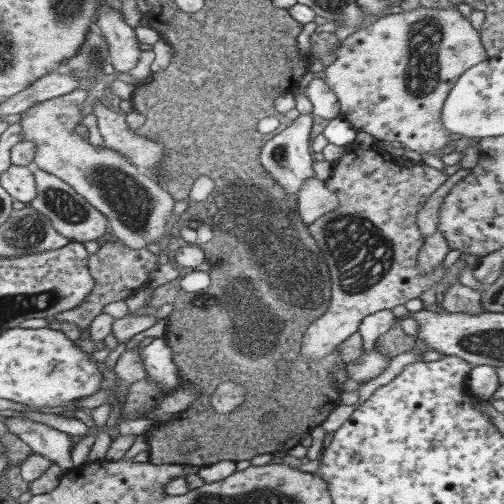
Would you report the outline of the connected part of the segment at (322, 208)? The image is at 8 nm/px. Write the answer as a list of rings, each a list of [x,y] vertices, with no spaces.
[[[310,177],[304,182],[304,188],[298,195],[300,198],[300,210],[304,222],[308,225],[316,222],[327,212],[336,210],[338,198],[325,186],[325,182]]]

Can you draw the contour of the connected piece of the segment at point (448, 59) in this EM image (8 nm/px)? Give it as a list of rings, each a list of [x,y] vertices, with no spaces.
[[[420,7],[380,17],[368,27],[346,37],[336,51],[336,60],[326,66],[324,83],[337,97],[338,118],[350,122],[356,131],[390,143],[400,142],[407,149],[442,158],[453,142],[450,140],[452,133],[442,123],[443,104],[458,78],[487,58],[481,33],[470,25],[469,19],[462,17],[457,7]]]

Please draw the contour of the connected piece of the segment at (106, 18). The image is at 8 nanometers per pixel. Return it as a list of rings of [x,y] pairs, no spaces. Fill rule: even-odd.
[[[104,5],[99,10],[100,30],[105,32],[111,45],[112,62],[116,72],[129,73],[136,69],[146,48],[138,40],[136,27],[132,28],[114,6]]]

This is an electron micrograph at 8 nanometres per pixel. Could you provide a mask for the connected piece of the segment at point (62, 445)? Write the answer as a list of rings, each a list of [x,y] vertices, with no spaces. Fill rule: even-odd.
[[[6,417],[2,420],[10,432],[22,438],[36,453],[60,465],[66,472],[75,468],[72,450],[78,440],[74,435],[26,417]]]

